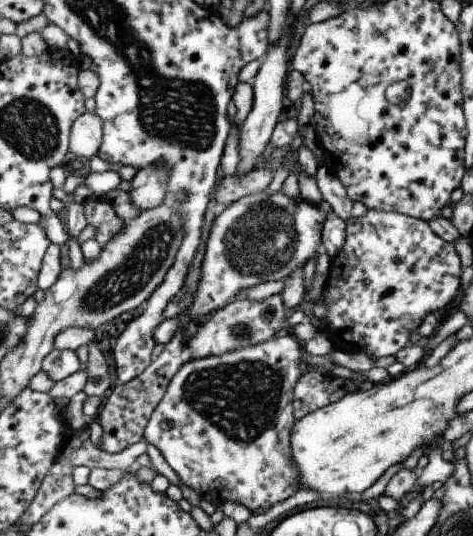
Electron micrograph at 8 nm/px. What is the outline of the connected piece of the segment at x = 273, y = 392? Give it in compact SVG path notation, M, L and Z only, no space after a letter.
M290 332L280 337L275 337L266 343L260 345L250 345L226 355L207 357L206 359L195 359L186 362L182 369L174 376L174 379L168 386L168 391L164 399L158 404L157 409L150 417L150 421L145 429L145 438L148 443L154 445L165 458L165 461L171 466L171 469L177 474L180 482L190 489L194 489L203 504L209 504L216 509L224 507L226 501L236 501L238 504L244 505L251 513L258 509L270 509L276 503L282 503L296 491L302 489L300 487L300 471L298 465L294 461L294 453L292 453L292 430L297 422L294 407L294 387L298 383L298 379L305 371L302 364L302 353L304 345L300 345L295 339L296 337Z

